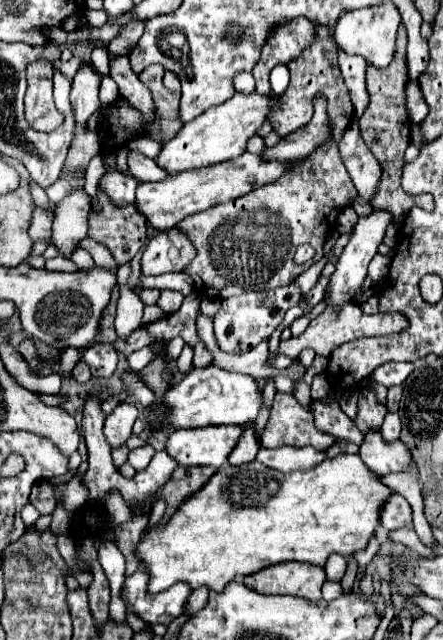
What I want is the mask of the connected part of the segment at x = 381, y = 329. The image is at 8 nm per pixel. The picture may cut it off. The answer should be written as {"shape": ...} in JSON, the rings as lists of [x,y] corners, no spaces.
{"shape":[[[348,303],[343,306],[341,311],[333,311],[333,309],[325,309],[319,317],[315,317],[309,327],[305,329],[305,333],[301,333],[299,337],[291,337],[289,341],[281,341],[277,355],[287,355],[291,359],[299,357],[299,353],[307,347],[311,347],[317,355],[329,357],[333,353],[333,349],[337,349],[341,343],[347,341],[355,341],[361,337],[383,337],[383,335],[397,335],[403,333],[405,327],[409,325],[409,321],[401,315],[401,319],[363,319],[363,311],[359,309],[357,303]]]}

